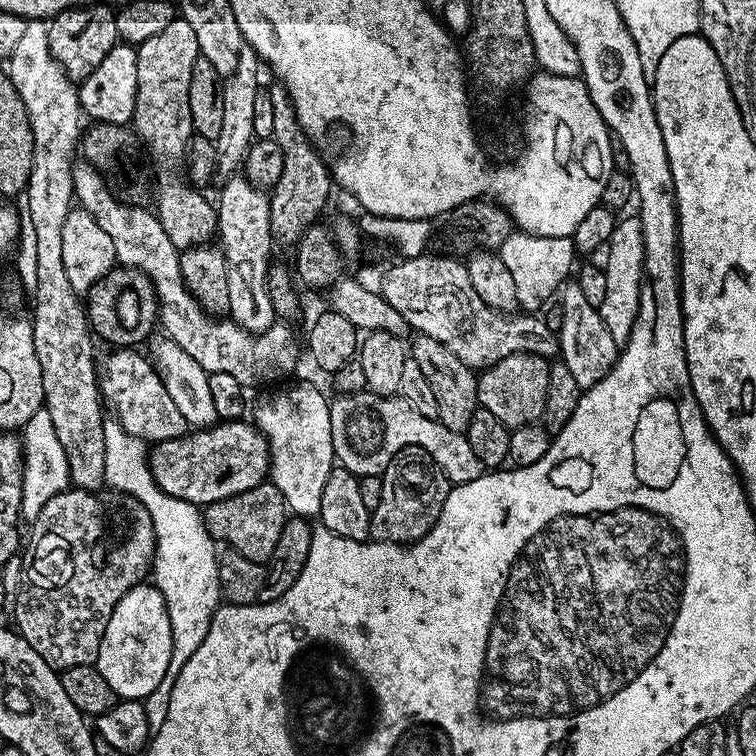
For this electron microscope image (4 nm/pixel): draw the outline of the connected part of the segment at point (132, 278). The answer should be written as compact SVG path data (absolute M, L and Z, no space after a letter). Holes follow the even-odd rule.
M117 266L98 278L86 294L86 315L89 329L97 337L116 348L140 346L153 335L152 327L158 324L159 302L151 278L142 270ZM149 335L149 336L148 336ZM148 336L148 337L147 337Z

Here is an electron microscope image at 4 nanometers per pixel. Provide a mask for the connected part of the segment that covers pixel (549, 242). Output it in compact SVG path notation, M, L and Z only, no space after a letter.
M519 230L512 231L510 238L502 242L498 253L514 276L517 300L521 309L528 314L539 313L557 295L558 289L569 279L578 260L571 236L533 236L530 232Z

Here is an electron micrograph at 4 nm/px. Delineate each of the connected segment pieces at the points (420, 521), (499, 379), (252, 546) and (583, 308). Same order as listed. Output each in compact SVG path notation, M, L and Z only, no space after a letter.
M405 450L398 453L382 474L382 498L378 506L371 509L371 539L387 544L412 544L421 540L434 522L438 522L449 487L442 470L425 452Z
M510 354L510 358L502 358L489 368L479 373L478 405L490 410L498 422L502 422L509 430L521 428L527 424L537 423L546 407L546 392L549 389L549 361L534 354Z
M265 482L254 486L254 490L246 490L242 494L222 498L218 502L207 505L202 515L213 540L233 548L235 552L246 554L250 562L263 565L267 565L274 554L274 546L278 546L282 526L290 518L285 489L279 488L274 482Z
M567 281L561 287L558 302L563 311L563 325L558 333L560 358L583 390L596 385L616 365L620 345L614 342L599 309L590 305L576 281Z

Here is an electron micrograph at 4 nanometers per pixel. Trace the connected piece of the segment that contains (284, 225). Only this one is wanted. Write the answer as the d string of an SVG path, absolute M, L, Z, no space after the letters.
M282 86L269 87L267 92L274 108L274 130L271 139L282 148L283 167L281 177L270 189L270 226L273 237L288 246L295 245L307 228L313 227L320 211L328 204L328 195L334 189L334 181L325 157L316 151L310 138L302 130L287 90Z

